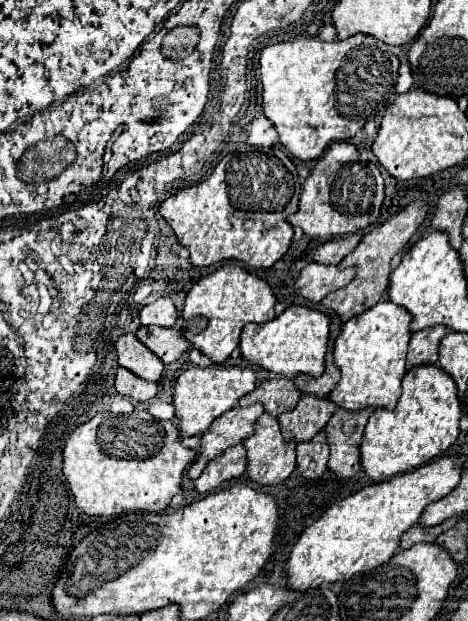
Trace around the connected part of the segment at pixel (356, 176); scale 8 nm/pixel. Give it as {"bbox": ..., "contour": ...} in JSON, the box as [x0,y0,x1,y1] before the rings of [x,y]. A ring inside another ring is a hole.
{"bbox":[287,143,383,239],"contour":[[[333,143],[311,175],[303,183],[299,211],[289,215],[287,221],[293,227],[301,227],[309,237],[337,239],[349,233],[357,233],[375,223],[383,203],[383,177],[375,163],[359,163],[359,151],[351,143]]]}

